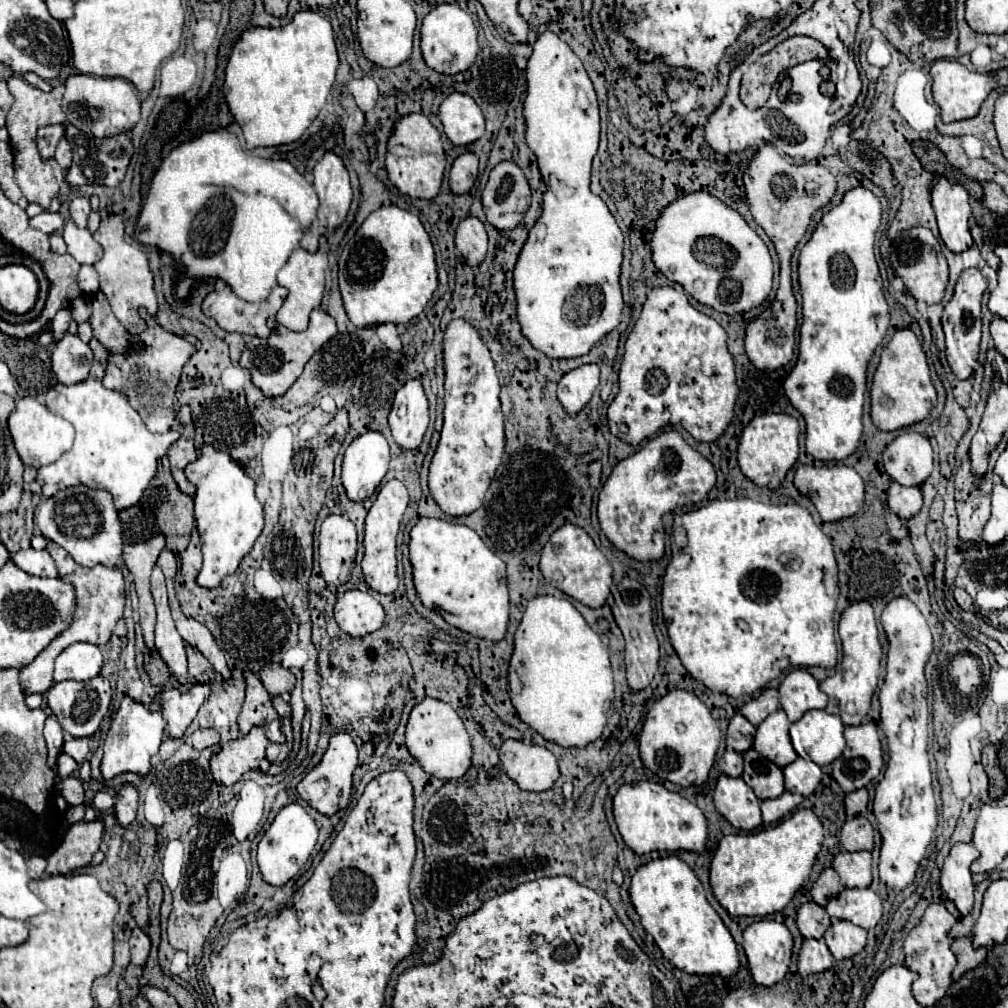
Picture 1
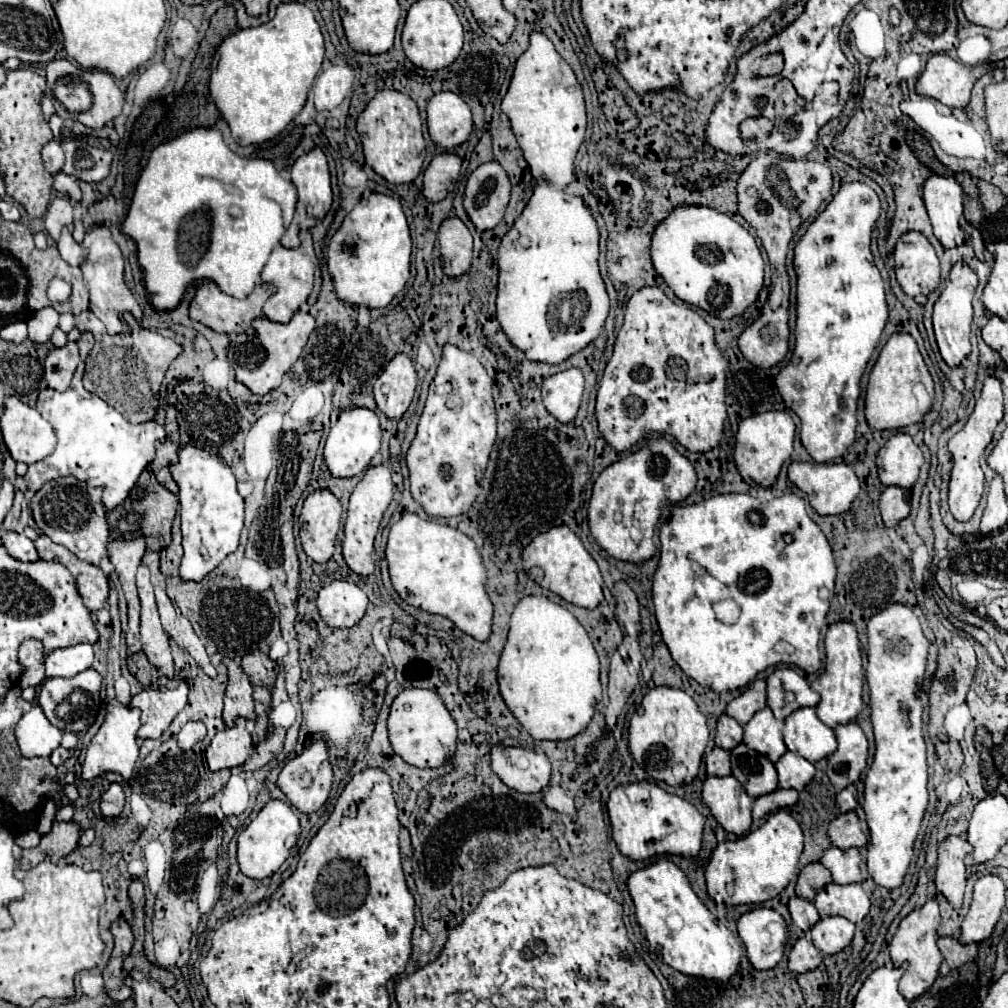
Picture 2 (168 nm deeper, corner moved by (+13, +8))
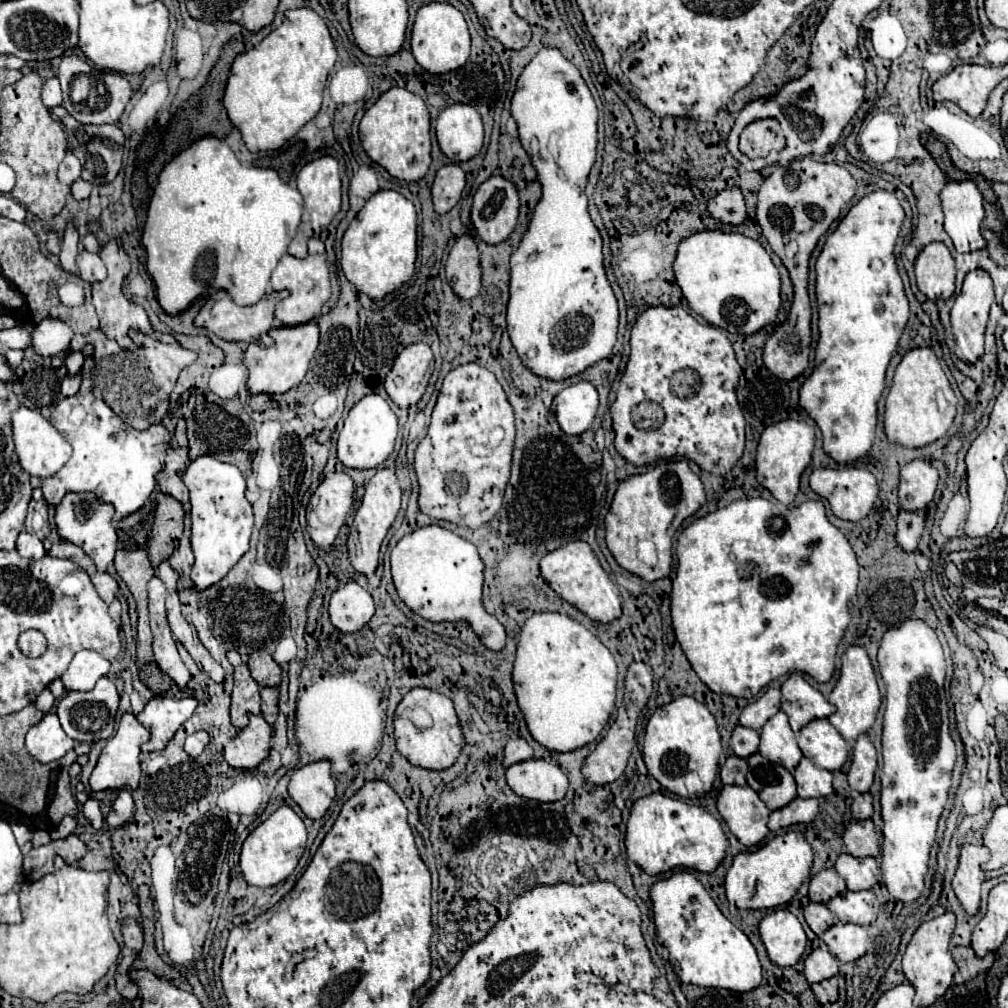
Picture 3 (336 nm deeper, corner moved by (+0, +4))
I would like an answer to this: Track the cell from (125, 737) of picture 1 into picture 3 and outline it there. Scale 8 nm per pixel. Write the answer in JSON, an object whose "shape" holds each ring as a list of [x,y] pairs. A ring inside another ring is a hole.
{"shape":[[[125,712],[121,718],[121,724],[117,728],[117,732],[107,740],[107,746],[103,748],[97,766],[89,778],[89,786],[93,792],[101,792],[101,790],[119,790],[119,788],[137,788],[139,786],[139,778],[141,778],[141,764],[139,764],[139,752],[141,752],[141,744],[149,740],[149,730],[145,726],[141,726],[137,722],[137,718],[131,712]]]}

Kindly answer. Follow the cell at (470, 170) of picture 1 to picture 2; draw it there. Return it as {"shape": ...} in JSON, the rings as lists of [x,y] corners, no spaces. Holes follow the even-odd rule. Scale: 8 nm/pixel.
{"shape":[[[442,152],[434,156],[424,172],[424,196],[428,202],[438,202],[446,198],[458,180],[462,158],[452,152]]]}

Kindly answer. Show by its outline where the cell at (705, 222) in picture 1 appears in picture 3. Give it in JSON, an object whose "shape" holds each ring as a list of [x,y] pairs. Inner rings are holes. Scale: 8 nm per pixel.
{"shape":[[[719,230],[693,234],[679,244],[673,270],[687,306],[717,328],[749,336],[777,320],[781,308],[779,270],[757,240]]]}

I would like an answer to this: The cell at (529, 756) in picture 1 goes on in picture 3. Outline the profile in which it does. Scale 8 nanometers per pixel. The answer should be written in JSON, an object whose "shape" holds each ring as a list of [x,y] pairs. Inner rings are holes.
{"shape":[[[525,760],[507,768],[507,784],[517,796],[537,802],[557,802],[565,796],[569,780],[557,764]]]}

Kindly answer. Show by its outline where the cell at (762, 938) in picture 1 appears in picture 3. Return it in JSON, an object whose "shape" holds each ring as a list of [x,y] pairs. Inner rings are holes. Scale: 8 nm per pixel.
{"shape":[[[775,910],[767,914],[759,924],[759,932],[771,962],[777,966],[795,966],[805,952],[805,930],[789,910]]]}

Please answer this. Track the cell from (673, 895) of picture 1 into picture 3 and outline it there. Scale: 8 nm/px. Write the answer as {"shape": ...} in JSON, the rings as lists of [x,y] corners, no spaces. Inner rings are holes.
{"shape":[[[677,872],[667,880],[657,882],[651,888],[651,900],[653,900],[653,918],[657,926],[657,934],[663,940],[663,946],[669,950],[669,960],[677,962],[679,966],[679,978],[687,984],[697,984],[705,988],[725,988],[733,992],[749,992],[761,984],[761,962],[757,958],[757,952],[749,938],[731,924],[709,892],[703,888],[703,884],[689,872]]]}

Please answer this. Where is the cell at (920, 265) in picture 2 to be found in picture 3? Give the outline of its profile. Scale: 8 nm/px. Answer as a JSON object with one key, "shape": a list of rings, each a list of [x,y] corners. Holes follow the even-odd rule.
{"shape":[[[943,242],[927,244],[915,260],[917,286],[929,300],[947,300],[955,292],[955,260]]]}

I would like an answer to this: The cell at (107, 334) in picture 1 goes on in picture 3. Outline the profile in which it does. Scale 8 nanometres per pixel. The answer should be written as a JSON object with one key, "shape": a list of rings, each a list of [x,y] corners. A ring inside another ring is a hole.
{"shape":[[[93,330],[87,344],[95,348],[93,392],[101,396],[103,402],[135,430],[145,430],[151,424],[159,424],[163,420],[169,408],[169,394],[177,382],[179,372],[197,358],[193,350],[187,350],[179,344],[161,344],[151,338],[145,346],[129,352],[119,348],[115,340],[107,340],[101,330]]]}

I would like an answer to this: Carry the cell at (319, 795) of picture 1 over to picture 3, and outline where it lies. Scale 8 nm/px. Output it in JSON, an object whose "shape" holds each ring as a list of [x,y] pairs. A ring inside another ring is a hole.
{"shape":[[[327,760],[311,762],[295,770],[289,780],[289,796],[299,804],[309,820],[319,820],[329,810],[335,798],[335,782]]]}

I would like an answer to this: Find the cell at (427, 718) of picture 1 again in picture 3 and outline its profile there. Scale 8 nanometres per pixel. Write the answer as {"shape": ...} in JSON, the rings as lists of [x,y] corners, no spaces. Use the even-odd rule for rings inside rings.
{"shape":[[[411,688],[395,710],[395,740],[397,750],[413,766],[427,770],[445,770],[457,760],[465,738],[453,702],[449,698],[429,688]]]}

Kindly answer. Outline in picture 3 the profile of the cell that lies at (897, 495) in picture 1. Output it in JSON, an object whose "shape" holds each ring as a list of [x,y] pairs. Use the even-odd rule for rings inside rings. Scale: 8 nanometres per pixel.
{"shape":[[[901,512],[897,518],[897,544],[905,552],[915,552],[923,534],[925,516],[923,512]]]}

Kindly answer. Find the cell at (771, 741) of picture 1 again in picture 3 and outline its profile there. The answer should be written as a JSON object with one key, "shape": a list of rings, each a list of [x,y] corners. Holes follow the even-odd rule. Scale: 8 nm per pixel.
{"shape":[[[777,712],[761,730],[759,754],[771,762],[779,762],[787,770],[793,770],[801,760],[801,750],[797,746],[797,736],[789,726],[787,714]]]}

